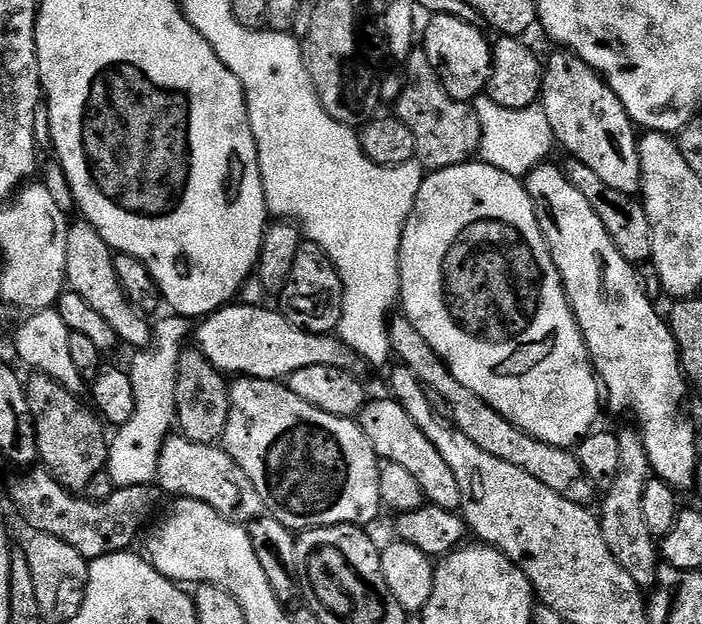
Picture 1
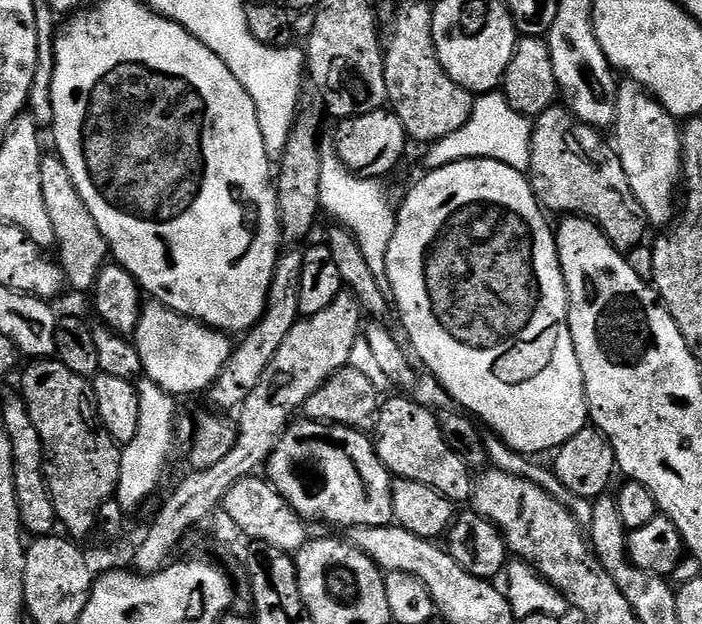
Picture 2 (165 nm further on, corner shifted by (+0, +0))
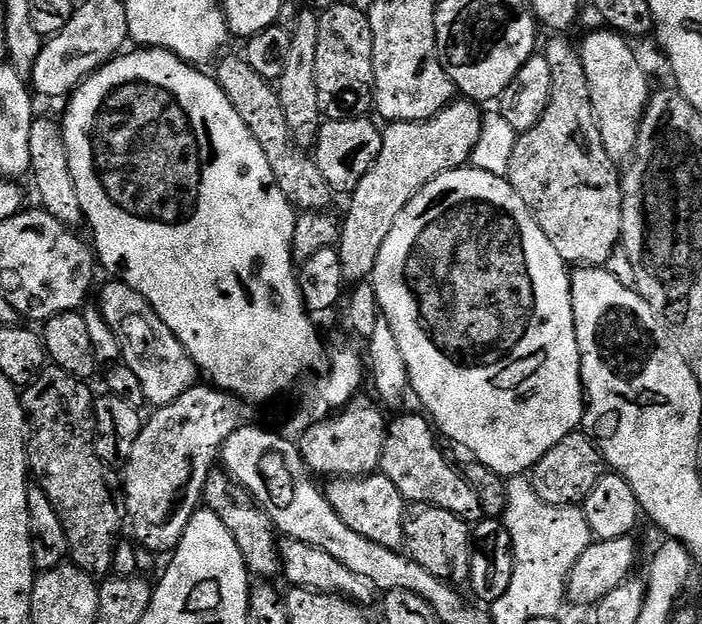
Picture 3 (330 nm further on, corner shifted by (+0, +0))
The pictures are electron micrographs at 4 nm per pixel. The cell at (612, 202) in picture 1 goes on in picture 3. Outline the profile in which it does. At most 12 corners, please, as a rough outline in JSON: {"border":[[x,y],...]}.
{"border":[[580,49],[542,55],[550,102],[507,179],[569,266],[620,244],[621,173]]}

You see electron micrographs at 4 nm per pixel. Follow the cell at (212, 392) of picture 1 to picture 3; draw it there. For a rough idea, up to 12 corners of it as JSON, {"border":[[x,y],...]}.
{"border":[[227,472],[202,504],[230,530],[253,577],[281,575],[270,514]]}

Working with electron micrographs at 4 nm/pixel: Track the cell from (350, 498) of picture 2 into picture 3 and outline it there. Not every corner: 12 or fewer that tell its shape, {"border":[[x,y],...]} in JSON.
{"border":[[332,478],[354,534],[404,548],[406,501],[390,478]]}

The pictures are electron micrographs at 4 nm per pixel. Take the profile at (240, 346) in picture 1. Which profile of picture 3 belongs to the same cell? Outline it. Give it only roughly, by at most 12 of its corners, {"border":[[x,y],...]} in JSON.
{"border":[[119,282],[112,304],[122,363],[148,404],[197,387],[198,369],[150,302]]}

